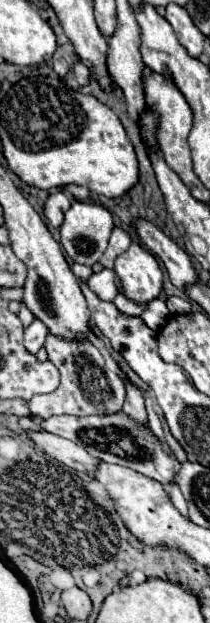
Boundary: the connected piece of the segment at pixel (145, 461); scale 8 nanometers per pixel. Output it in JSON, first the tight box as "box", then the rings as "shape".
{"box":[31,412,177,486],"shape":[[[119,412],[115,416],[51,416],[47,420],[31,416],[31,420],[41,426],[45,432],[53,432],[61,438],[67,438],[87,450],[91,456],[99,460],[107,460],[111,464],[123,464],[127,468],[135,468],[137,472],[143,472],[145,476],[151,476],[153,480],[159,480],[163,486],[169,486],[173,482],[177,472],[177,462],[171,454],[165,454],[159,440],[153,436],[149,428],[139,428],[139,424],[131,424],[127,420],[127,414]]]}

